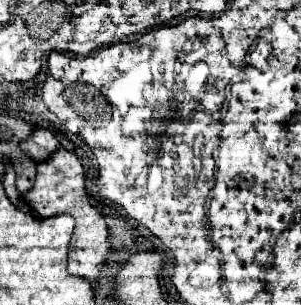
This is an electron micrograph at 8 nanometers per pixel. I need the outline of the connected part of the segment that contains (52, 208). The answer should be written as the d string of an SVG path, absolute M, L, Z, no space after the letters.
M58 149L50 159L38 163L34 187L24 197L40 217L70 213L76 219L74 235L70 241L70 253L68 253L68 271L70 275L78 275L86 279L92 287L98 287L100 273L106 267L106 257L112 253L112 247L110 247L110 235L104 217L90 205L84 181L86 175L78 157L72 151Z

